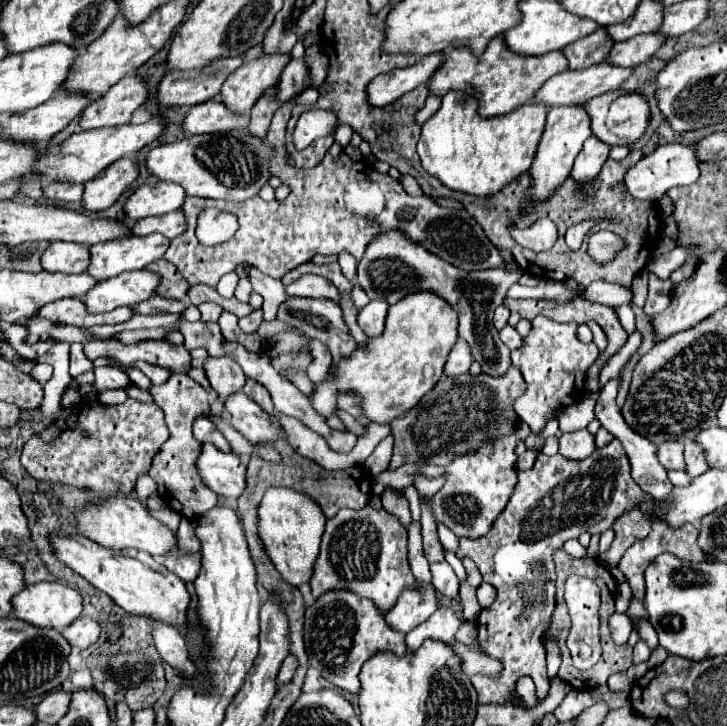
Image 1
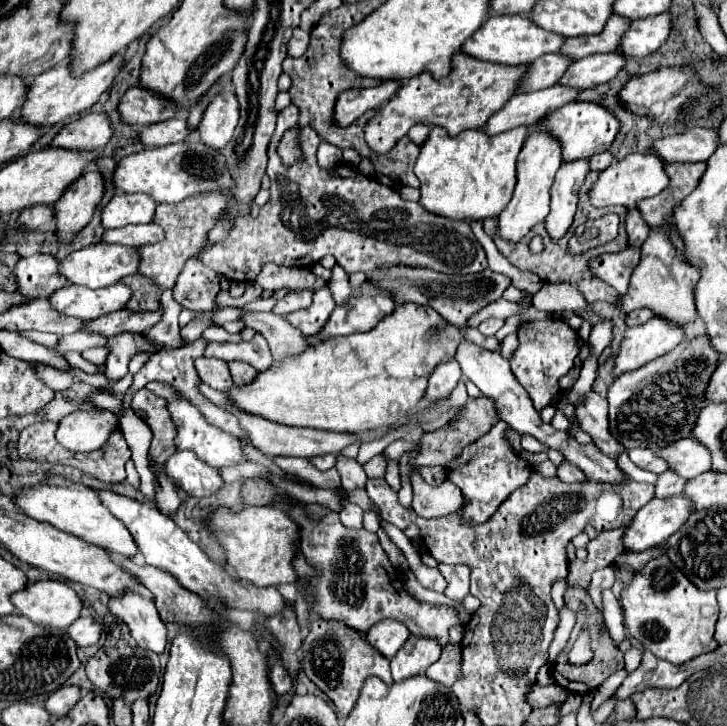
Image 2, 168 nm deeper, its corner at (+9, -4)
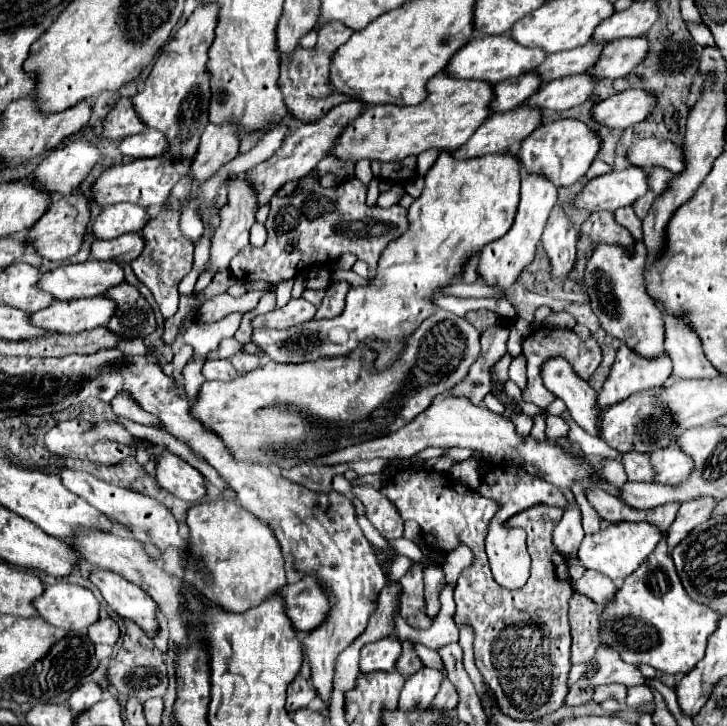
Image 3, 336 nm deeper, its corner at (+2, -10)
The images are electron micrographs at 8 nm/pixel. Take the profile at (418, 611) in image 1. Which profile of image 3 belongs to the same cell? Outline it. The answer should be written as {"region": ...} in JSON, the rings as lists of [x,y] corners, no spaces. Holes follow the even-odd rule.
{"region":[[[382,638],[372,644],[366,644],[360,650],[360,672],[390,672],[396,666],[396,660],[400,656],[400,640],[398,638]]]}

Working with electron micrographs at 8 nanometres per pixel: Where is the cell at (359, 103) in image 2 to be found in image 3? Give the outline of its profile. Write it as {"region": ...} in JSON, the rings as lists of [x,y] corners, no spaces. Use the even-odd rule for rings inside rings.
{"region":[[[348,100],[348,102],[344,102],[344,104],[334,106],[328,114],[324,114],[324,118],[320,118],[320,120],[316,120],[316,122],[298,124],[292,132],[288,132],[288,134],[284,136],[282,146],[278,148],[278,152],[276,152],[270,160],[258,164],[256,168],[252,168],[252,170],[248,170],[248,172],[244,174],[244,180],[248,182],[250,190],[252,190],[254,196],[256,196],[256,206],[260,208],[260,206],[268,204],[270,198],[272,198],[272,196],[280,190],[280,186],[284,186],[286,182],[292,182],[292,180],[298,180],[298,178],[304,178],[306,174],[310,174],[312,168],[314,168],[322,158],[328,156],[328,150],[334,146],[334,142],[336,142],[340,130],[344,130],[344,126],[346,126],[352,118],[360,116],[360,112],[362,112],[362,104],[360,104],[358,100]]]}

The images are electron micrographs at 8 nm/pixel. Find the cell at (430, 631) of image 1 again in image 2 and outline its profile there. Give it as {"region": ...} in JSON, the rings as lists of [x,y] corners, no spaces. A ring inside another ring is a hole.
{"region":[[[413,636],[399,648],[397,656],[391,660],[393,680],[405,680],[409,676],[423,674],[429,664],[433,664],[441,654],[441,646],[433,636]]]}

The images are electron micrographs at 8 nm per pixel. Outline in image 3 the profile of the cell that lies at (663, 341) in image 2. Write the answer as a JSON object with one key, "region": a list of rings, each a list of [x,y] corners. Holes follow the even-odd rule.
{"region":[[[622,344],[618,348],[612,370],[602,386],[602,392],[598,392],[596,406],[602,410],[630,398],[636,392],[660,388],[670,378],[670,374],[672,362],[668,354],[662,354],[654,360],[646,360]]]}

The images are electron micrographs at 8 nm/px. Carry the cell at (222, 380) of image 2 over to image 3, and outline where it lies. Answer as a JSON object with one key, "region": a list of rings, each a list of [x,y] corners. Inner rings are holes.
{"region":[[[208,360],[202,368],[206,380],[232,380],[236,378],[236,370],[228,360]]]}

